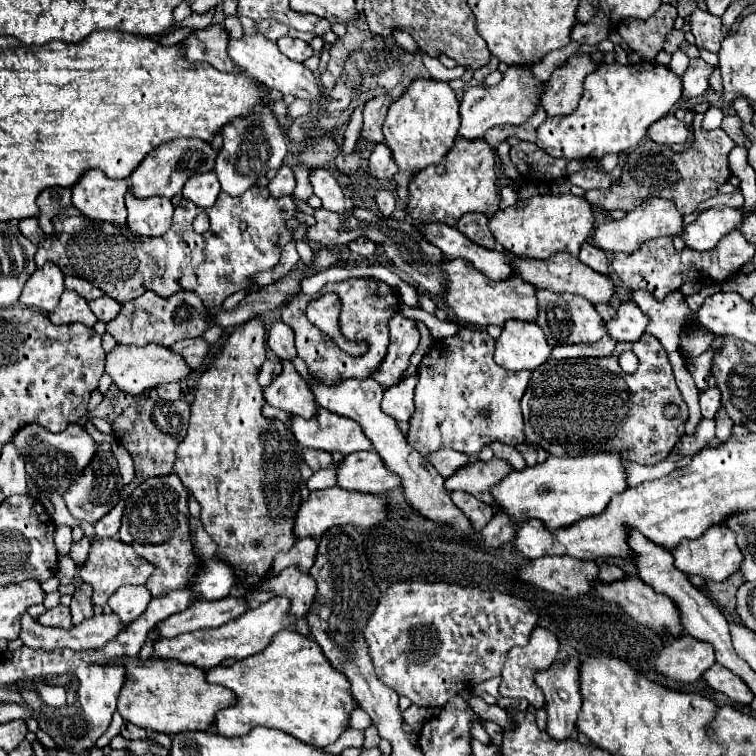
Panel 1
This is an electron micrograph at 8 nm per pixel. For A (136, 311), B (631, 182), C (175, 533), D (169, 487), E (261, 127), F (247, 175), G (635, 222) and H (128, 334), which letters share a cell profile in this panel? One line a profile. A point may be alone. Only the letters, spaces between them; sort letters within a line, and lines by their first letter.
A H
B
C D
E F
G

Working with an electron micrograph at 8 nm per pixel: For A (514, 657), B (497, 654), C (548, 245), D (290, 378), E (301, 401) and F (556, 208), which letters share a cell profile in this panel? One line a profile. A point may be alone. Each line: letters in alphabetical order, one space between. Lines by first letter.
A
B
C F
D E

